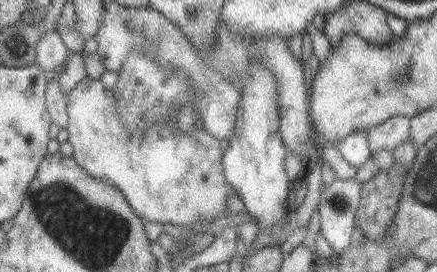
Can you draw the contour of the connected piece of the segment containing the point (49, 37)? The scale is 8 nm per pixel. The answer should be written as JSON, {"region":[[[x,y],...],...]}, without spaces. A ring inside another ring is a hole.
{"region":[[[53,29],[37,42],[34,64],[47,78],[53,78],[69,58],[69,50],[64,46],[59,34]]]}

